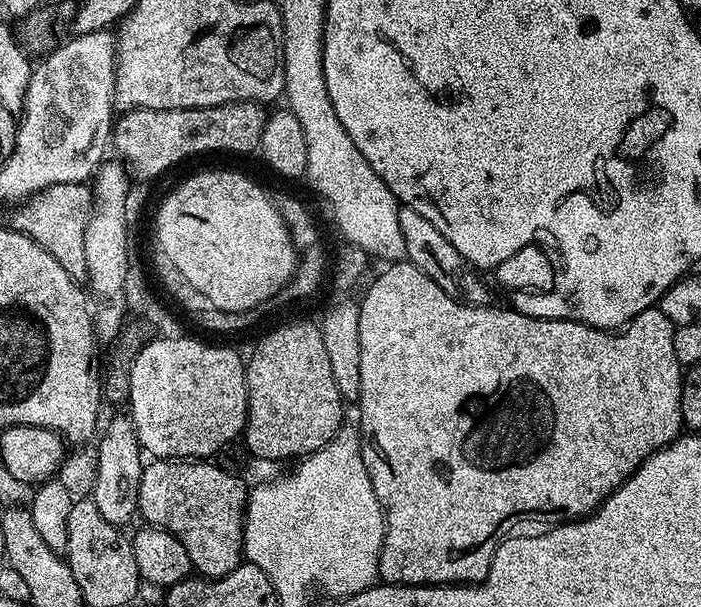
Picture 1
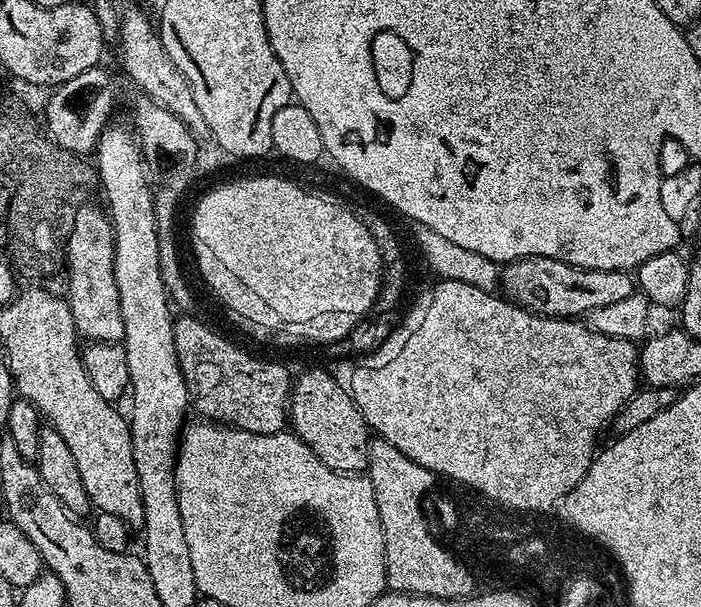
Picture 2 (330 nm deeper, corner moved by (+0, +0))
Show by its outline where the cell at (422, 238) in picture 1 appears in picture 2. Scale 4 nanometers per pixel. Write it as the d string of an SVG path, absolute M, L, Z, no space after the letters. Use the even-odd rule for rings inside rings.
M527 256L525 260L513 260L503 265L498 276L503 295L537 316L557 318L584 318L602 310L602 306L614 306L614 302L626 302L634 295L634 276L631 271L590 270L567 264L545 256Z

